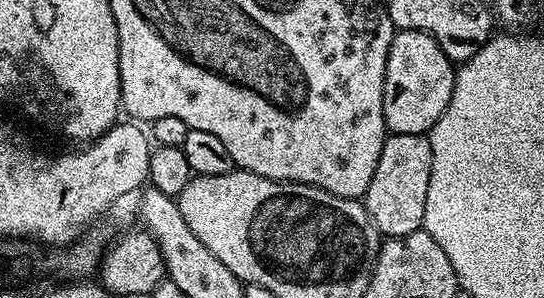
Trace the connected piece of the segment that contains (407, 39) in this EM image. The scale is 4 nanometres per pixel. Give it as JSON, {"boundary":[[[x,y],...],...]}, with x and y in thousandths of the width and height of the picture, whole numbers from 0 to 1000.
{"boundary":[[[732,97],[708,208],[704,366],[713,446],[768,456],[790,446],[825,356],[838,238],[838,218],[794,121],[774,101]]]}

